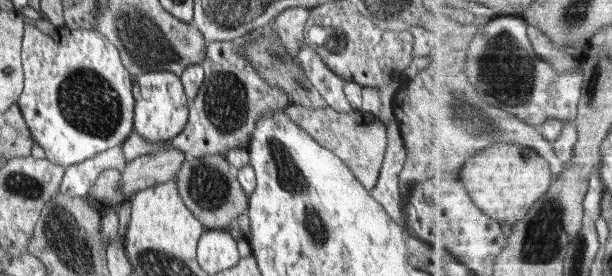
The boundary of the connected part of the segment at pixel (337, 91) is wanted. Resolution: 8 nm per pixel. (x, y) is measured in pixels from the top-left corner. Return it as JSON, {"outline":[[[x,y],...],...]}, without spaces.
{"outline":[[[303,43],[298,52],[298,59],[302,68],[312,82],[312,85],[322,94],[328,106],[339,112],[348,112],[351,109],[345,97],[343,86],[346,80],[337,76],[307,43]]]}

